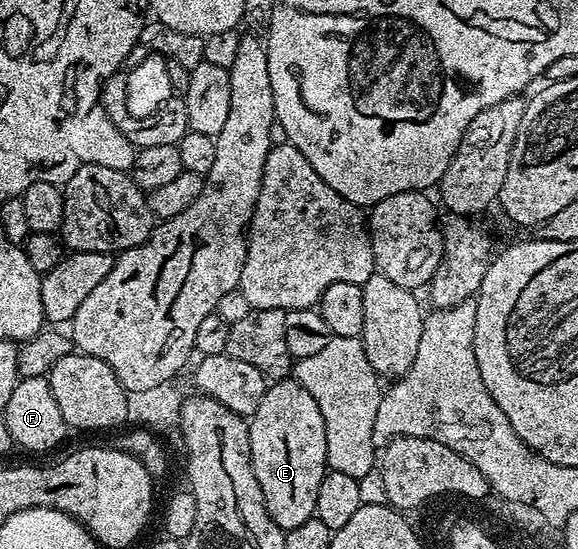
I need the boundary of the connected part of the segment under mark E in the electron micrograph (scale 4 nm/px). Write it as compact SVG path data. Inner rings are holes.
M291 377L271 382L264 393L264 401L260 401L260 409L249 416L250 424L250 460L256 473L256 481L260 485L260 493L264 493L264 505L268 509L268 517L280 525L282 531L296 529L296 525L304 525L304 521L315 518L316 493L320 493L320 481L328 470L326 461L325 423L321 416L320 406L316 400Z

